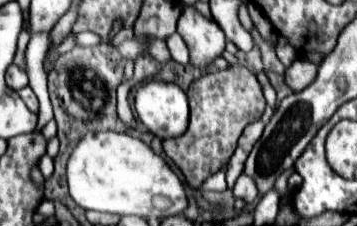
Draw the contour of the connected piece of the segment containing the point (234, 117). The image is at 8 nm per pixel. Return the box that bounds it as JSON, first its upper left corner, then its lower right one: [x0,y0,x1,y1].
[163,67,265,189]

